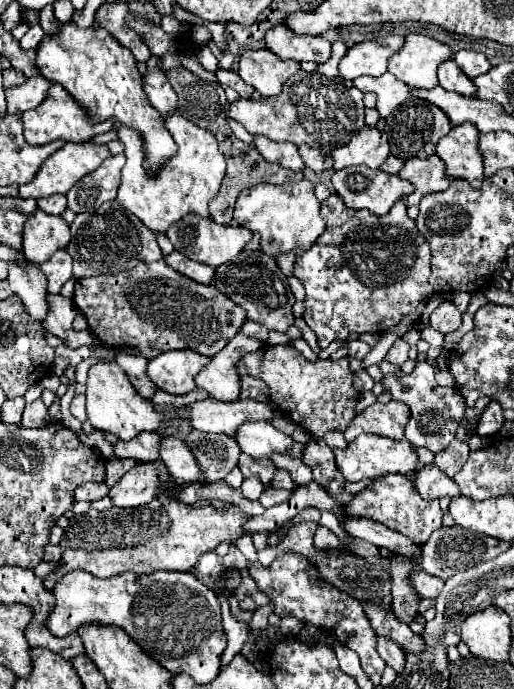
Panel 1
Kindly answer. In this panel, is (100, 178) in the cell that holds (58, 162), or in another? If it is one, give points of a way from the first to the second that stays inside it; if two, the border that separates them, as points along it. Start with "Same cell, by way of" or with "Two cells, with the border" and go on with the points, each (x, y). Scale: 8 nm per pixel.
Two cells, with the border (67, 195), (70, 188), (75, 186), (78, 180), (86, 177), (86, 174), (94, 172), (107, 157), (111, 156)

